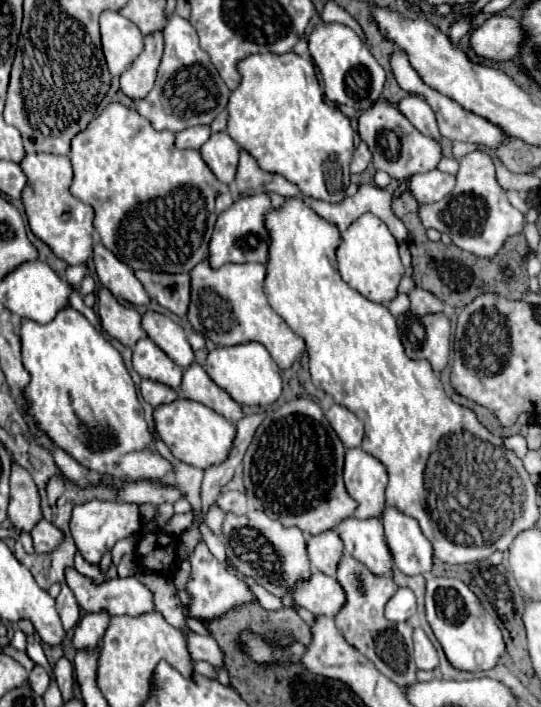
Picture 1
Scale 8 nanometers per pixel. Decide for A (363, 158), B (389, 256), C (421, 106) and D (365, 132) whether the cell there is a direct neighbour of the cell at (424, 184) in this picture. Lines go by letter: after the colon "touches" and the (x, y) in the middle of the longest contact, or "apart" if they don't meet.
A: apart
B: apart
C: apart
D: touches (422, 172)

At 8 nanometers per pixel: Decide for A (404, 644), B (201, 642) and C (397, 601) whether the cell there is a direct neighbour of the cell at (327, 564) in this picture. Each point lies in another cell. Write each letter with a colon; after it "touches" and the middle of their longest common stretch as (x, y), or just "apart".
A: touches (337, 564)
B: apart
C: apart

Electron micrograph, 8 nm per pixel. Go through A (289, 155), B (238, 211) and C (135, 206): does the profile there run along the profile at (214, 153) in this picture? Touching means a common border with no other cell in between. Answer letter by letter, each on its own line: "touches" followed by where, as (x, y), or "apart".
A: touches (233, 139)
B: apart
C: touches (211, 170)

